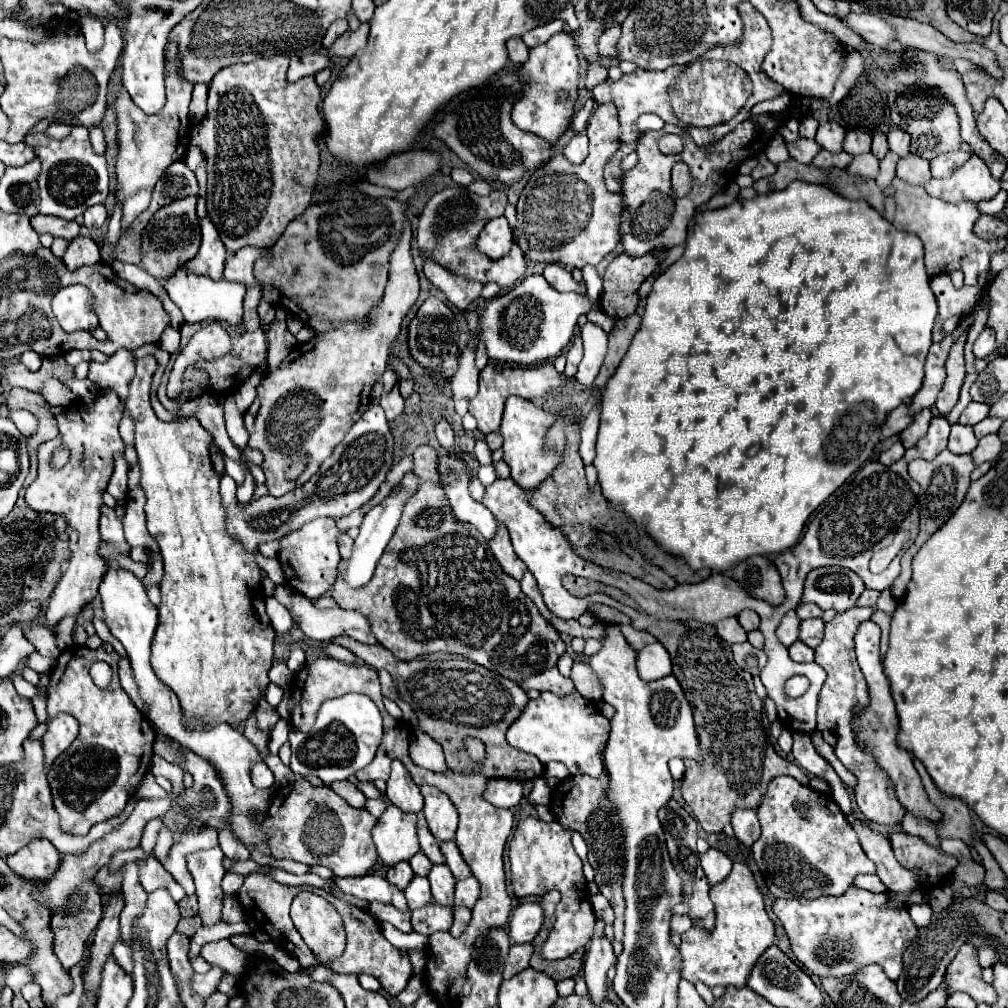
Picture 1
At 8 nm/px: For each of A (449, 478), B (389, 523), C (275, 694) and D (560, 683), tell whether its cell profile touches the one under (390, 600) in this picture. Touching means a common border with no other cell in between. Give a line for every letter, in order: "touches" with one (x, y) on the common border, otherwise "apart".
A: touches (449, 503)
B: touches (386, 544)
C: apart
D: touches (536, 673)

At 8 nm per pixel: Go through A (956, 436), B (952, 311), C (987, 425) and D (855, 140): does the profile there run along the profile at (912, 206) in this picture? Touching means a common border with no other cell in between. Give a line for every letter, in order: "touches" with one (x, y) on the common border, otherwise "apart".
A: apart
B: touches (939, 275)
C: apart
D: apart

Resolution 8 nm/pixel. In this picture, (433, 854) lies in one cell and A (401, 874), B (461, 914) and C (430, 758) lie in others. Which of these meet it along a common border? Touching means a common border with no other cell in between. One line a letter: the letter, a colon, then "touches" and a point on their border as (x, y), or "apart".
A: apart
B: apart
C: apart

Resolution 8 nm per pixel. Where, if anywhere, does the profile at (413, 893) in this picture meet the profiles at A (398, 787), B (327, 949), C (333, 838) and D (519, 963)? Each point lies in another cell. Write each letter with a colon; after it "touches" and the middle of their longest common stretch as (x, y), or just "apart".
A: apart
B: apart
C: apart
D: apart

